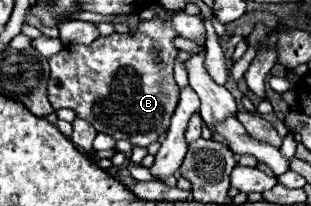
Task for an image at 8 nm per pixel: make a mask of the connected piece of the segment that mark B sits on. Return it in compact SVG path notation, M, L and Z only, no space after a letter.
M162 18L140 22L134 34L100 36L90 46L68 44L56 56L50 58L50 84L48 100L54 110L72 108L80 118L88 120L98 132L110 134L114 140L130 140L134 146L148 146L158 140L170 126L170 116L178 104L178 84L174 80L174 58L178 48L174 46L176 32L170 22Z

